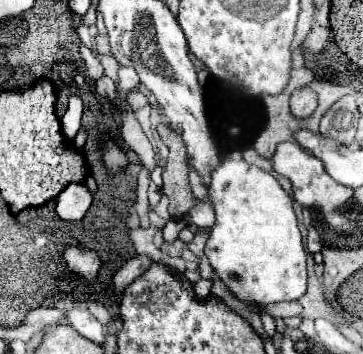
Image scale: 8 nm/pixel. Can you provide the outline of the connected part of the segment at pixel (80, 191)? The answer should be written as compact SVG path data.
M73 184L61 194L61 198L57 198L57 214L67 222L79 222L87 214L91 200L91 192L85 184Z

